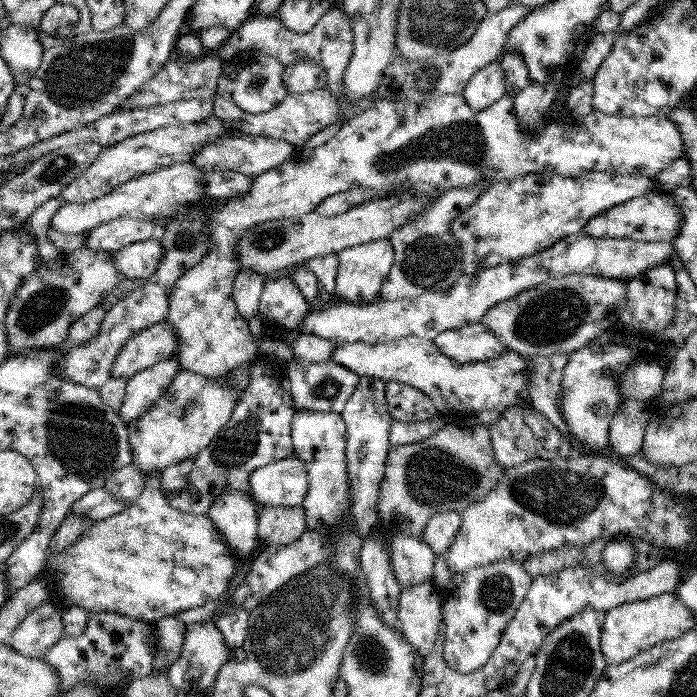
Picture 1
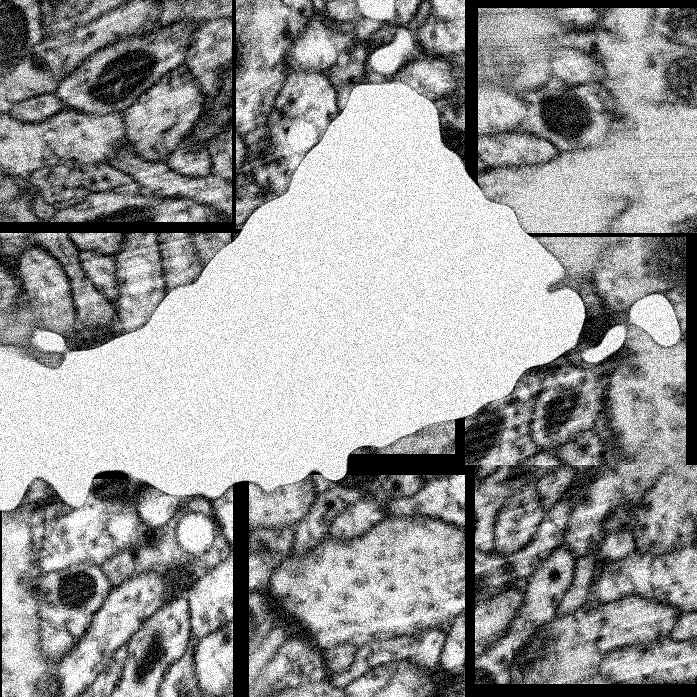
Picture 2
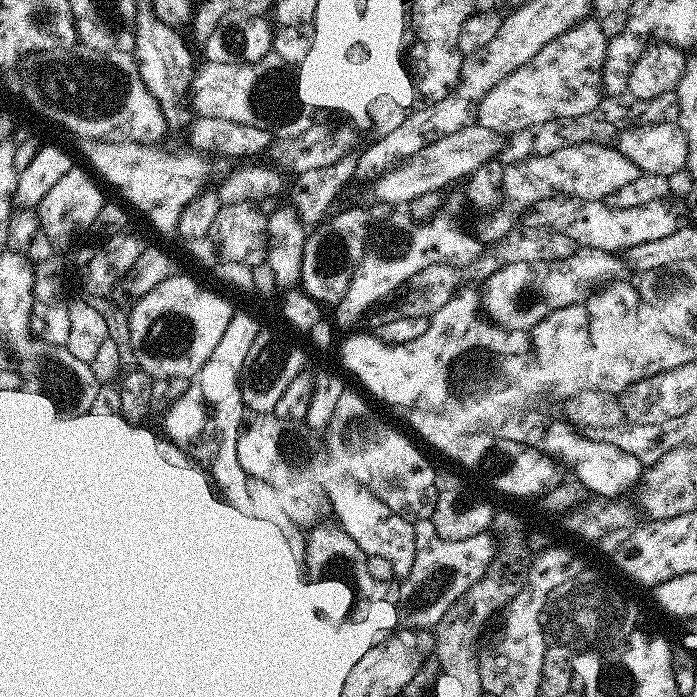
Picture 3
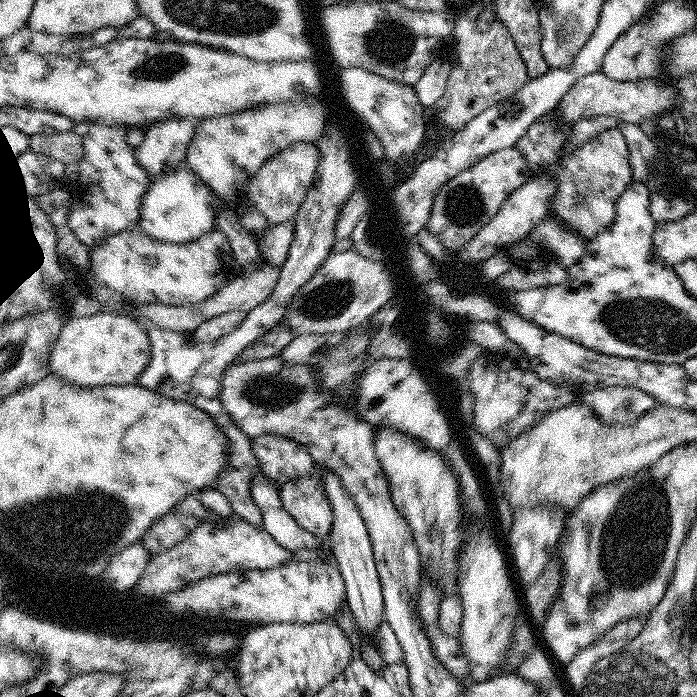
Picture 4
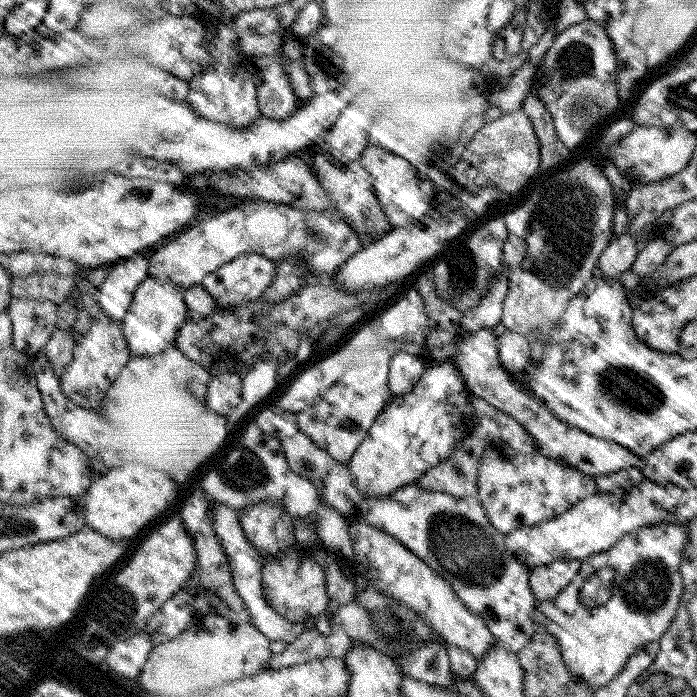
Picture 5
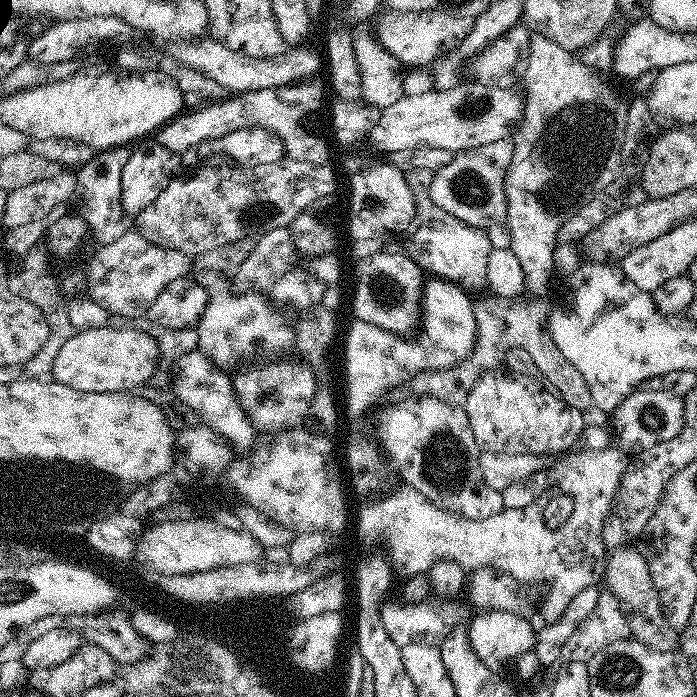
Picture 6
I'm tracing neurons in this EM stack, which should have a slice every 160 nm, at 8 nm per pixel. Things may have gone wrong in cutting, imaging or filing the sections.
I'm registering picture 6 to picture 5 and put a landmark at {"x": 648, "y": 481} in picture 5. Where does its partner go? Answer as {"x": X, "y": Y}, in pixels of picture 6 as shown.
{"x": 612, "y": 424}

